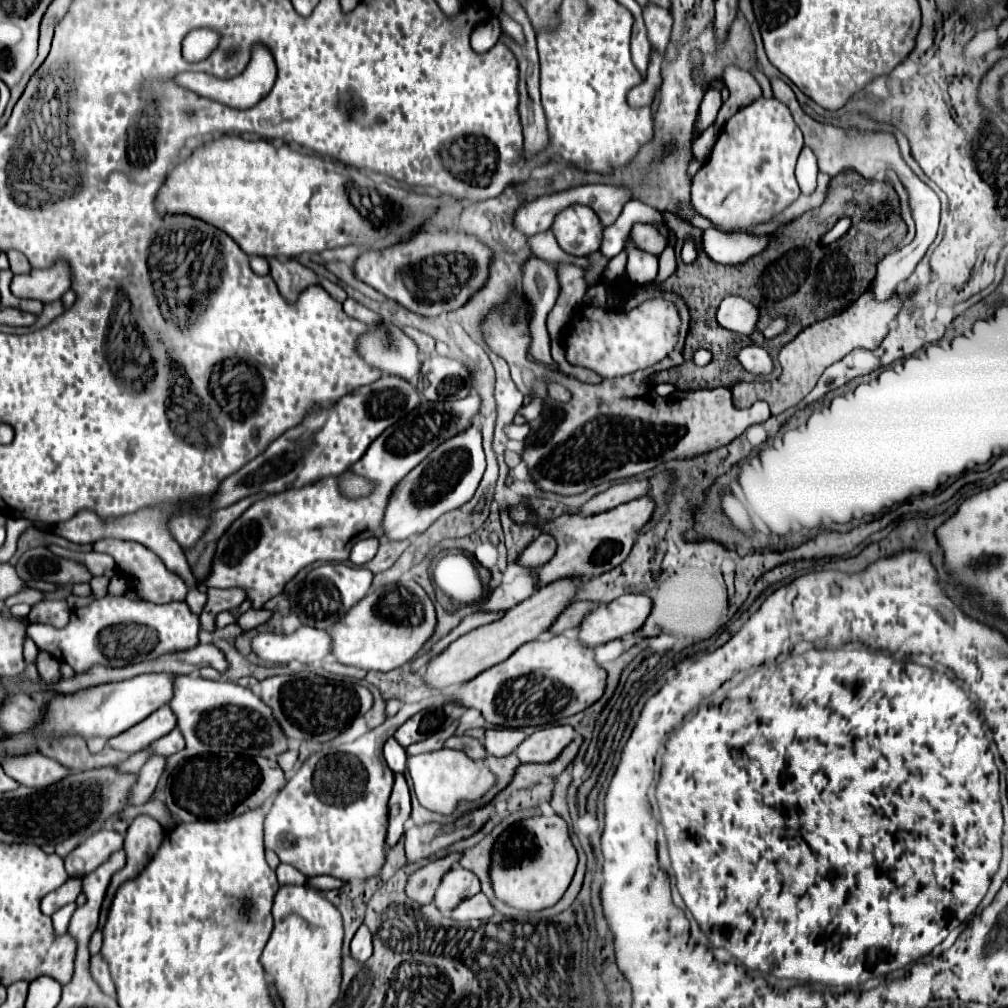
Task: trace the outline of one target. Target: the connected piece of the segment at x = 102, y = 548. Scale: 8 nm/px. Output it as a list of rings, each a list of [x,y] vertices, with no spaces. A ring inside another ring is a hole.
[[[99,539],[96,542],[96,548],[99,553],[111,555],[115,559],[117,567],[123,571],[123,575],[133,575],[135,580],[138,579],[138,585],[134,591],[143,601],[171,603],[171,601],[183,601],[185,599],[187,585],[183,581],[179,581],[179,577],[175,577],[171,571],[167,571],[163,561],[155,553],[151,553],[147,547],[133,543],[133,541],[123,541],[123,539]]]

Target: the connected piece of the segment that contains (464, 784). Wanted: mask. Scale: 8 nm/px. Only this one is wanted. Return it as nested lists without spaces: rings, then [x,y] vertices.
[[[439,749],[431,753],[411,755],[407,761],[419,803],[431,811],[439,811],[445,815],[451,813],[459,801],[477,801],[495,781],[493,773],[483,763],[477,763],[455,749]]]

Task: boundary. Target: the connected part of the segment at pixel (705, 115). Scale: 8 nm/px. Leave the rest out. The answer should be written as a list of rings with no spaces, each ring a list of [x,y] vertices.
[[[709,89],[705,93],[703,101],[701,101],[701,107],[699,107],[699,125],[697,125],[695,133],[693,133],[693,137],[697,137],[703,129],[707,129],[715,121],[719,109],[721,109],[721,93],[715,91],[715,89]]]

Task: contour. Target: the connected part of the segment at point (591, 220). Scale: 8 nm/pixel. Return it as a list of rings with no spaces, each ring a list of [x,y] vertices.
[[[569,205],[555,215],[551,231],[563,251],[585,257],[599,249],[603,227],[591,207]]]

